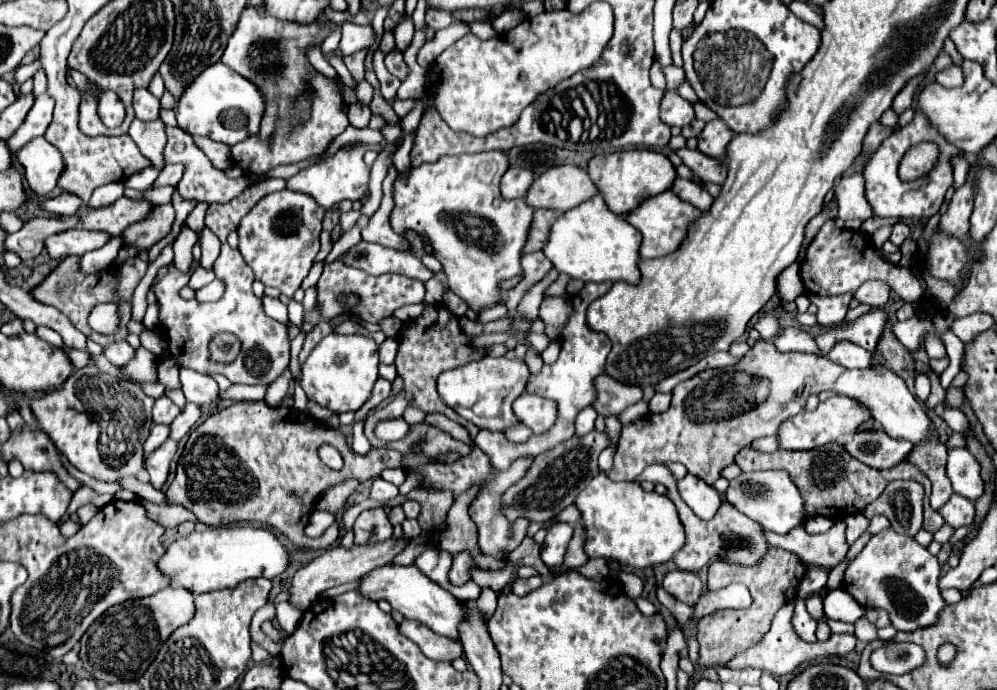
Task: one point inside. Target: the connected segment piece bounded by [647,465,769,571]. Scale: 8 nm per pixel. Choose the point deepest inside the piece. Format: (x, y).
(731, 536)

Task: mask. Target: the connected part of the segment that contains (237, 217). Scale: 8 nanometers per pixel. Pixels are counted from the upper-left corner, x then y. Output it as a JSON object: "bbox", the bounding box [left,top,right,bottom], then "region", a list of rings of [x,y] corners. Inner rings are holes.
{"bbox":[205,179,285,241],"region":[[[269,179],[257,185],[251,185],[245,195],[239,195],[227,203],[211,203],[205,215],[205,227],[213,231],[221,241],[227,239],[229,231],[237,229],[239,221],[257,205],[257,201],[273,191],[281,191],[285,187],[283,179]]]}

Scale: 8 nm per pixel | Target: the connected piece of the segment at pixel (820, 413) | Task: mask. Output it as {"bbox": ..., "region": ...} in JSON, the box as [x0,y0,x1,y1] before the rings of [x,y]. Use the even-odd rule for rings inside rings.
{"bbox":[779,395,873,451],"region":[[[833,395],[827,401],[821,401],[815,411],[801,411],[799,415],[787,419],[779,429],[779,447],[793,449],[793,451],[815,449],[815,447],[827,445],[831,441],[837,441],[841,437],[855,433],[859,425],[867,423],[867,419],[873,419],[873,415],[871,415],[871,409],[867,409],[863,403],[857,403],[851,397]]]}

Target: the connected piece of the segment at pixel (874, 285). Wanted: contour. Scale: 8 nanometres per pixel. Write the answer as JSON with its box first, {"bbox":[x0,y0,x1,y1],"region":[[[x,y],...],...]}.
{"bbox":[855,281,889,307],"region":[[[865,281],[857,291],[855,297],[861,303],[867,303],[871,307],[883,307],[889,301],[889,285],[883,285],[883,281]]]}

